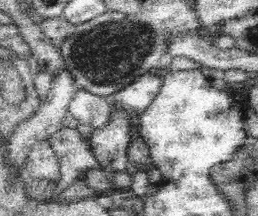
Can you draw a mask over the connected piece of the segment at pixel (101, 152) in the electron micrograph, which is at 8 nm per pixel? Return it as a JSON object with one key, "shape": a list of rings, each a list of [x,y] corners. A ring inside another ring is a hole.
{"shape":[[[125,104],[111,106],[109,119],[93,130],[89,141],[97,163],[109,174],[120,171],[127,165],[127,151],[140,115],[129,110]]]}

